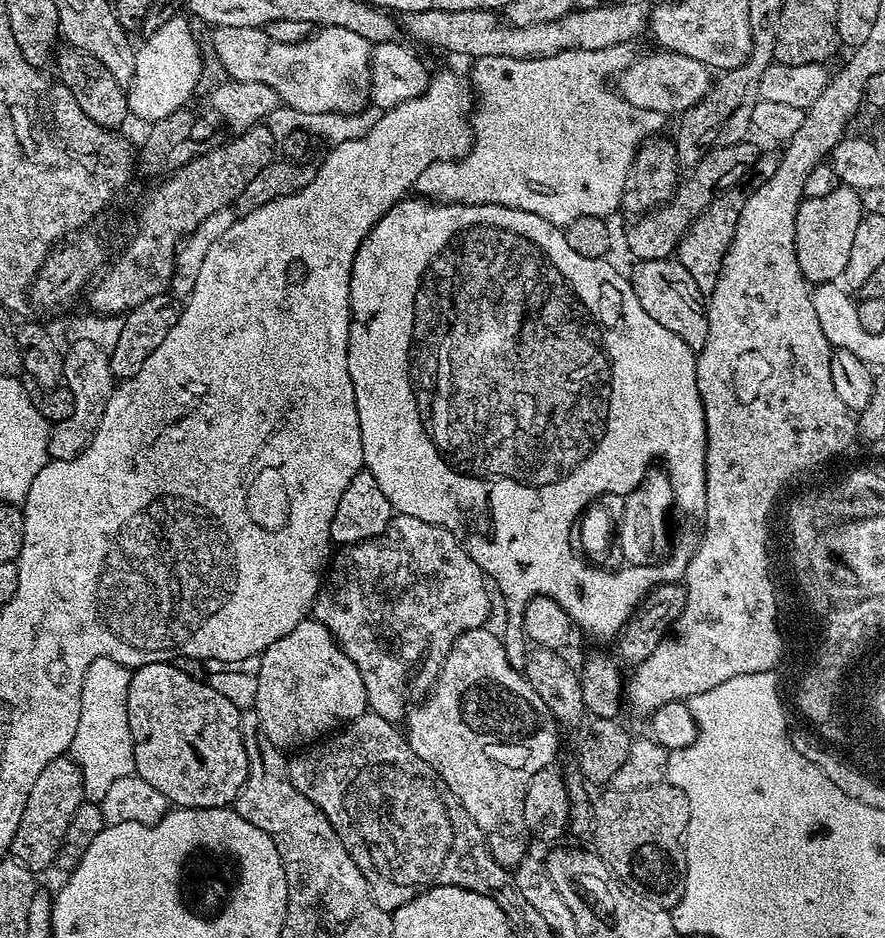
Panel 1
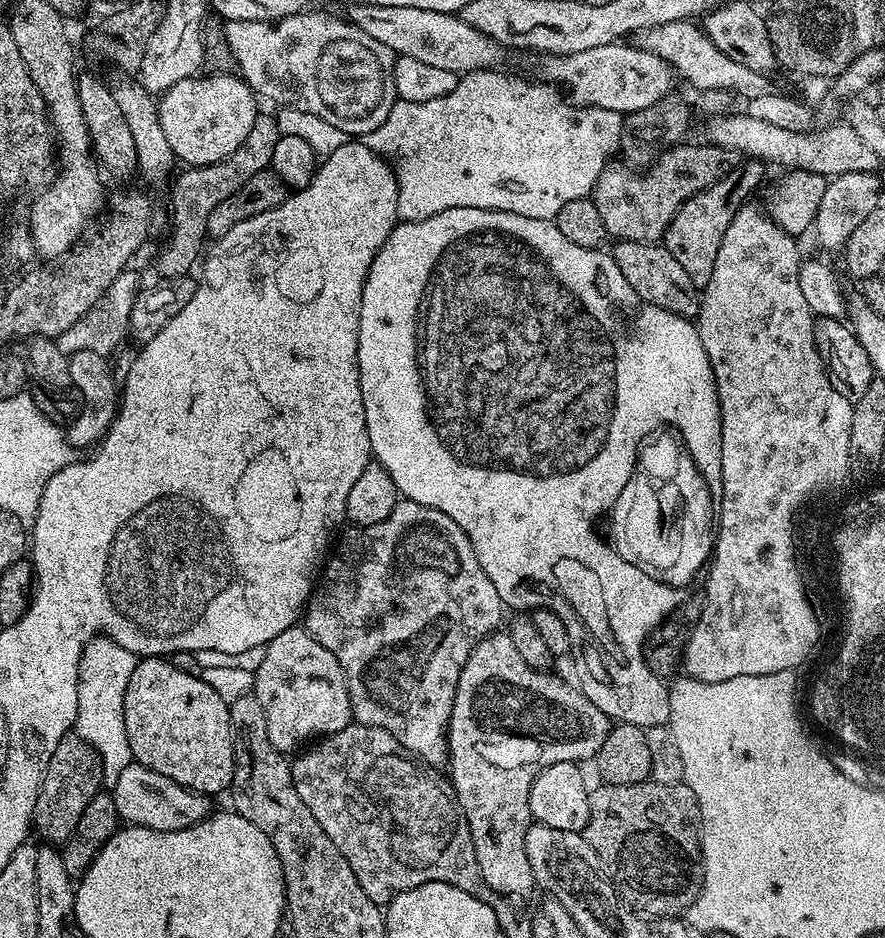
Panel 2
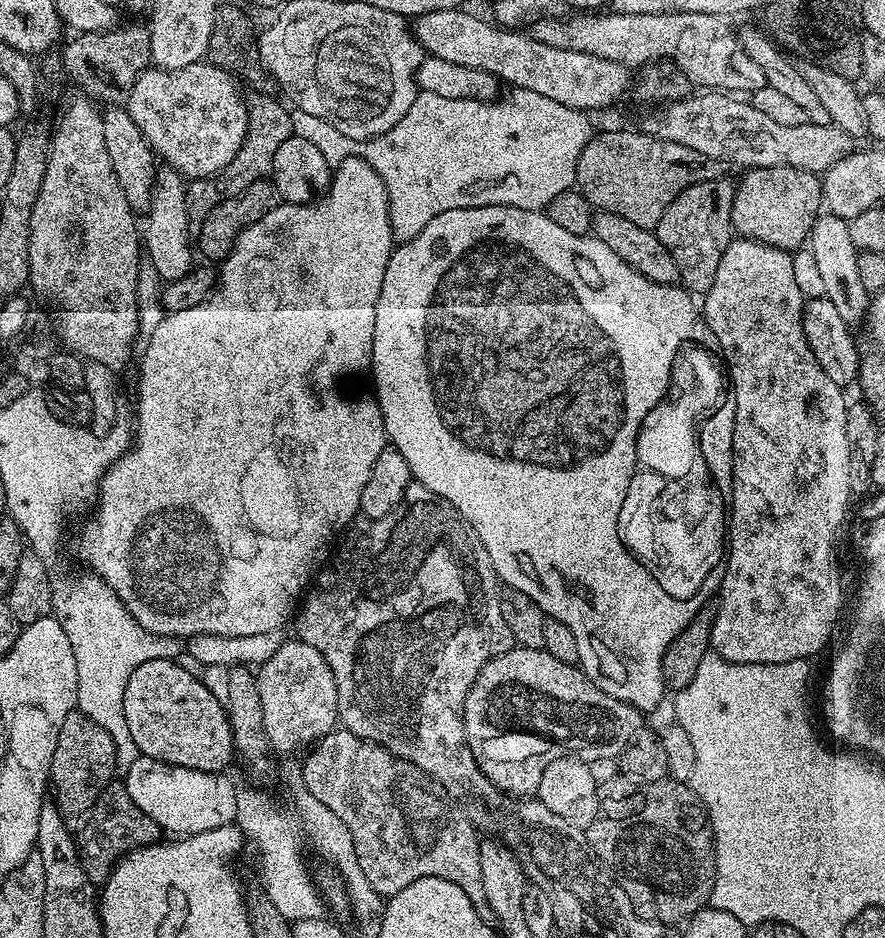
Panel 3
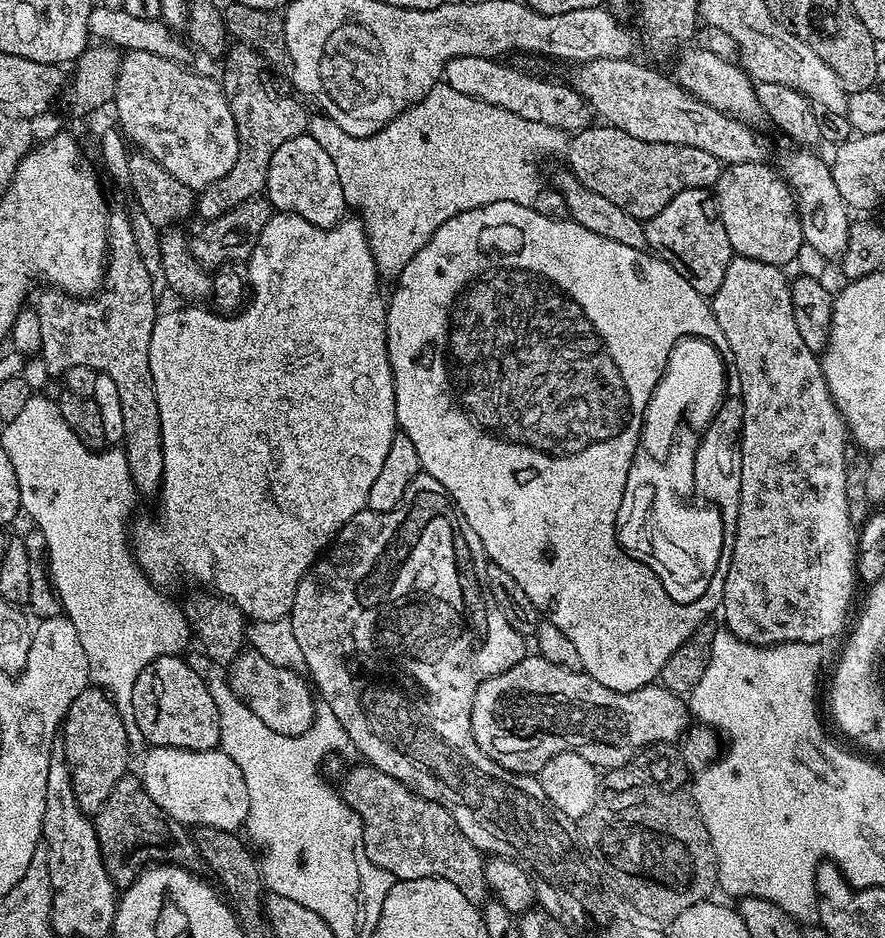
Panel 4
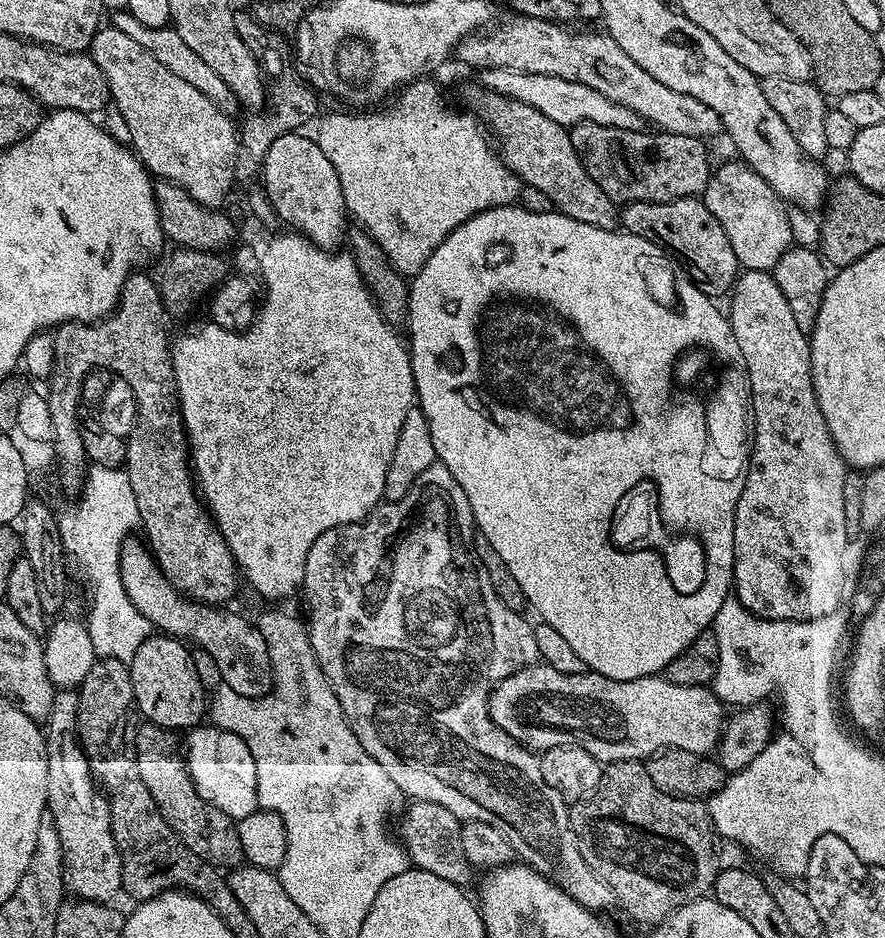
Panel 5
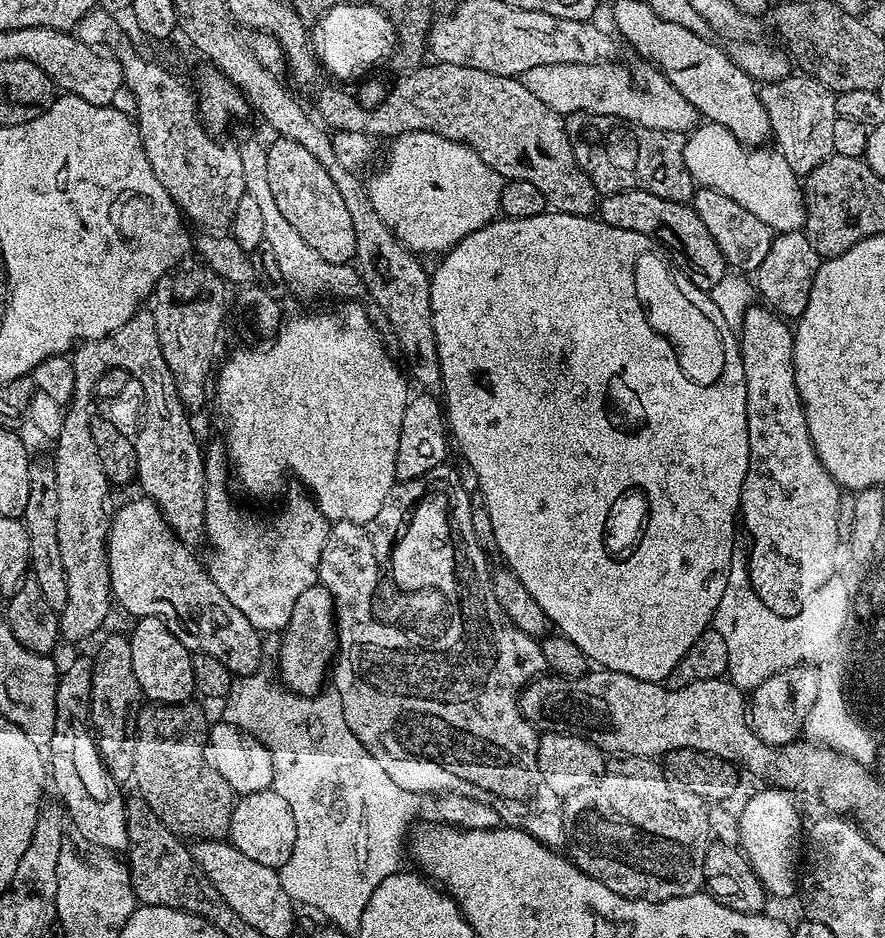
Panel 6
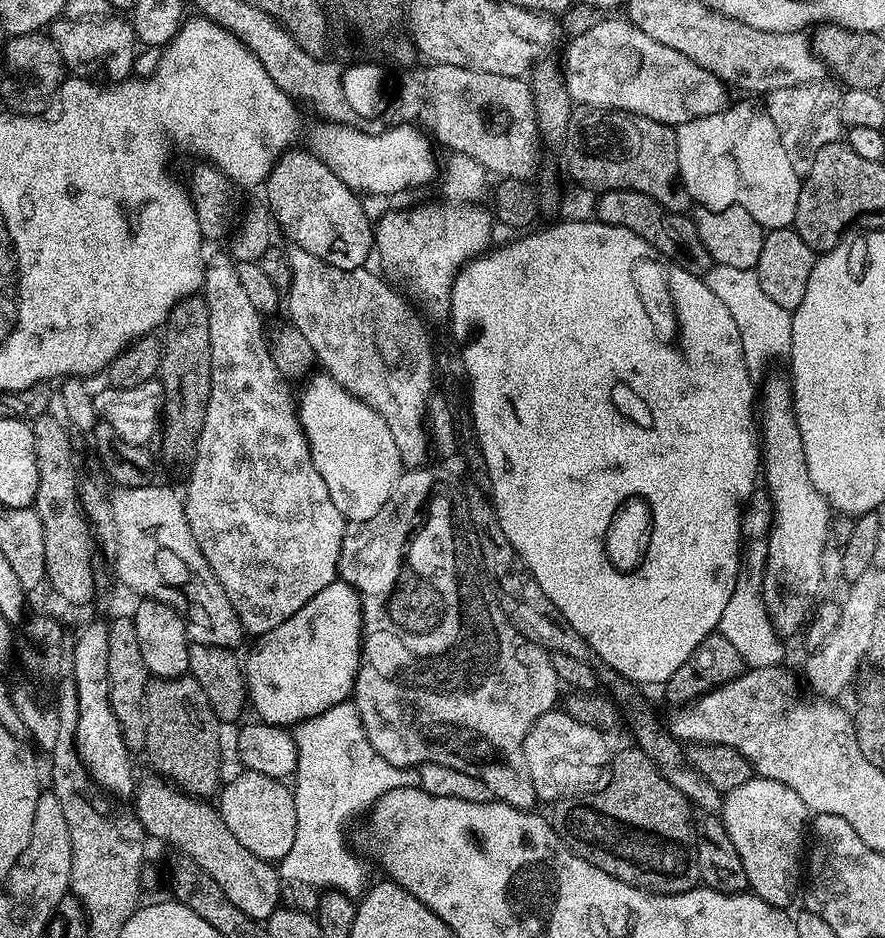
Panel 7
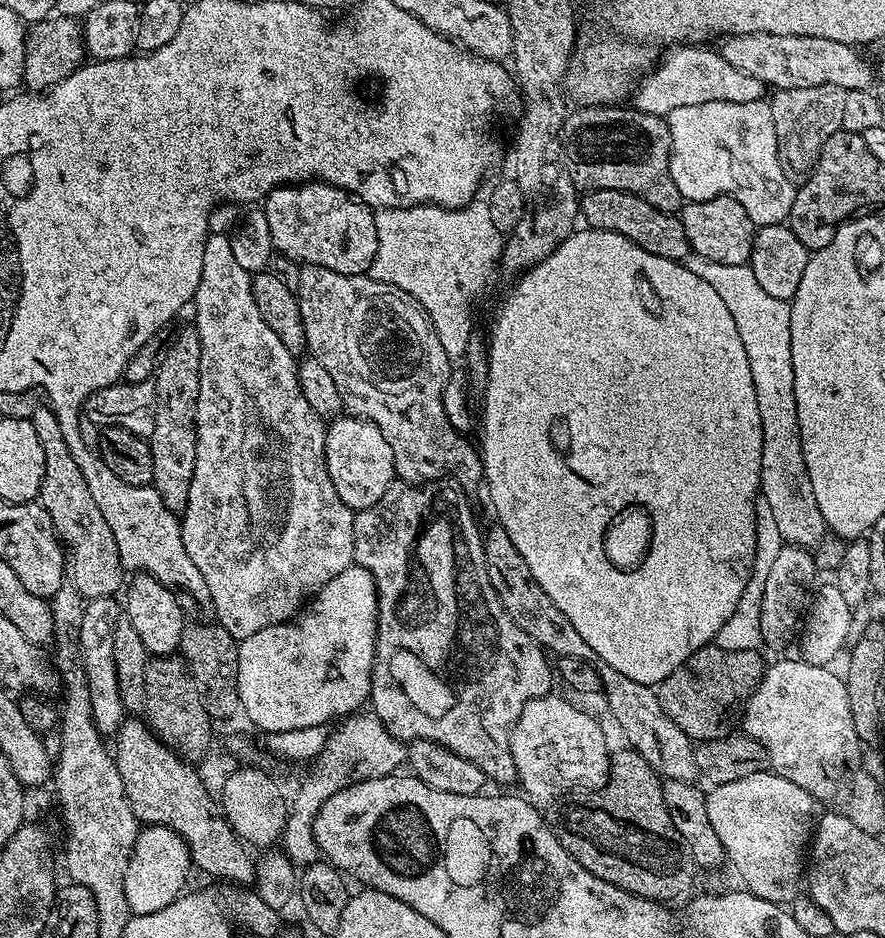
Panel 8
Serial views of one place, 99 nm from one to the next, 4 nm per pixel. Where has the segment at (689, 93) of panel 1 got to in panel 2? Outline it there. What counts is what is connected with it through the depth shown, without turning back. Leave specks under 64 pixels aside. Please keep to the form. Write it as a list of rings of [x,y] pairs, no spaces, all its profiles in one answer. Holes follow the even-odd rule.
[[[632,42],[594,46],[594,50],[582,50],[565,56],[541,55],[539,57],[539,79],[563,90],[573,105],[582,108],[601,108],[602,110],[614,110],[621,114],[646,110],[646,106],[654,106],[654,102],[658,102],[673,91],[674,70],[665,60],[658,58],[658,54],[650,54],[643,46],[636,45],[635,48],[634,45],[628,43]]]

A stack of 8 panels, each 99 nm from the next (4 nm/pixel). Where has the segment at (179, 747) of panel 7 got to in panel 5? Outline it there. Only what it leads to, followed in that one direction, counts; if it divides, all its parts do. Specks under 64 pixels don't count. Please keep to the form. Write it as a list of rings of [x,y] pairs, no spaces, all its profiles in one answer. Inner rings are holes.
[[[141,723],[136,729],[136,770],[135,775],[150,790],[156,808],[164,821],[178,834],[198,858],[216,865],[221,870],[239,868],[245,863],[242,842],[239,841],[237,821],[222,810],[199,796],[198,790],[188,773],[185,757],[176,753],[175,731],[159,728],[156,724]]]

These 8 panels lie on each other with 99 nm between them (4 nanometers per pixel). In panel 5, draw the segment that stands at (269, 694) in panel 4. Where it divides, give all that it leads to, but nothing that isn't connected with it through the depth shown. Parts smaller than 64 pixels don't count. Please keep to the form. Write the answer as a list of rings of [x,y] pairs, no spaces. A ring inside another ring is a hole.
[[[136,538],[124,541],[120,551],[120,577],[122,586],[139,612],[150,621],[153,629],[161,633],[191,642],[195,647],[205,648],[218,662],[223,687],[243,696],[266,696],[272,686],[270,650],[266,650],[266,638],[259,628],[248,624],[236,612],[215,604],[201,604],[189,600],[164,576],[156,557]]]

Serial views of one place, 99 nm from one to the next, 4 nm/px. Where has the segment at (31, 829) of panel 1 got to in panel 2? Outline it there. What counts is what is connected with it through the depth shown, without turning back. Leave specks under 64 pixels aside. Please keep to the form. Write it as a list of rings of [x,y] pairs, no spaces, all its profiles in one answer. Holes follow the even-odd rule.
[[[69,734],[58,742],[54,754],[40,780],[40,793],[34,806],[32,822],[34,832],[41,836],[41,841],[52,846],[63,845],[70,838],[74,826],[78,826],[78,818],[82,818],[82,810],[90,806],[97,792],[104,784],[104,766],[100,755],[90,747],[81,736]]]

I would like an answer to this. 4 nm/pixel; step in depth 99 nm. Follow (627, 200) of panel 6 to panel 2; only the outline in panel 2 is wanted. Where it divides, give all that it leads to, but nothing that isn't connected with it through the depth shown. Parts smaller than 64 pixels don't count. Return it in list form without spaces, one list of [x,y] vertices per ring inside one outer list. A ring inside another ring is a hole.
[[[748,158],[739,168],[727,172],[723,178],[716,180],[706,190],[694,194],[674,214],[670,226],[664,232],[663,246],[674,254],[674,258],[690,274],[690,282],[694,282],[697,290],[703,290],[714,274],[714,261],[718,259],[718,246],[722,246],[722,238],[734,222],[734,214],[749,199],[748,196],[764,180],[765,161],[759,158]]]

